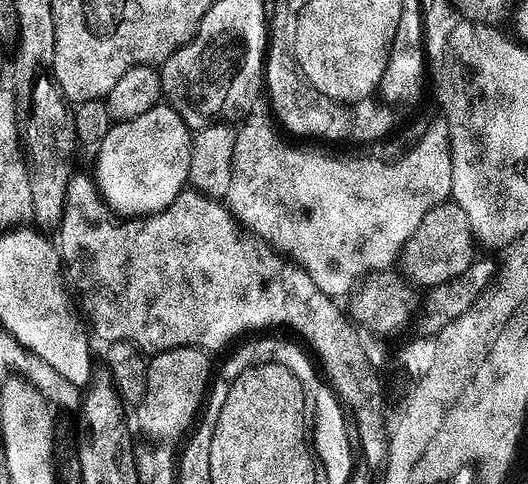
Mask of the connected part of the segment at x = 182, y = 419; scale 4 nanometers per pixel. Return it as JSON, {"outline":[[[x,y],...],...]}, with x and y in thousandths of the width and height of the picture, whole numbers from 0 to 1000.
{"outline":[[[328,717],[297,727],[278,748],[277,810],[258,835],[258,849],[261,882],[280,905],[299,915],[314,915],[320,907],[343,909],[369,880],[402,783],[398,742],[400,736],[375,717]]]}

